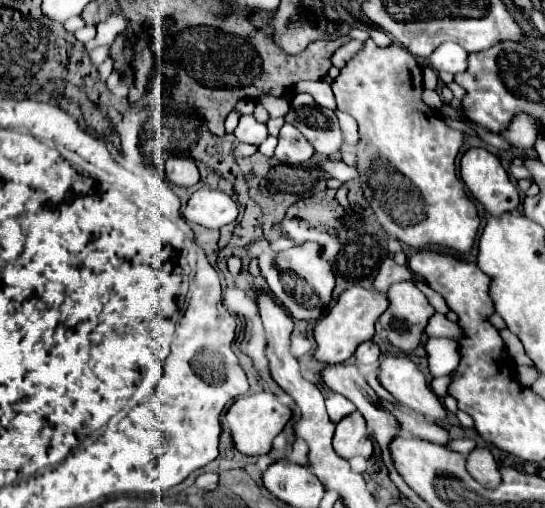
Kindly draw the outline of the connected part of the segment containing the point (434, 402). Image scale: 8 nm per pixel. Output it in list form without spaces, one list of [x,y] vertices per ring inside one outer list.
[[[382,357],[378,363],[378,381],[390,391],[400,405],[414,409],[430,421],[444,421],[446,409],[440,399],[432,393],[424,373],[404,357]]]

